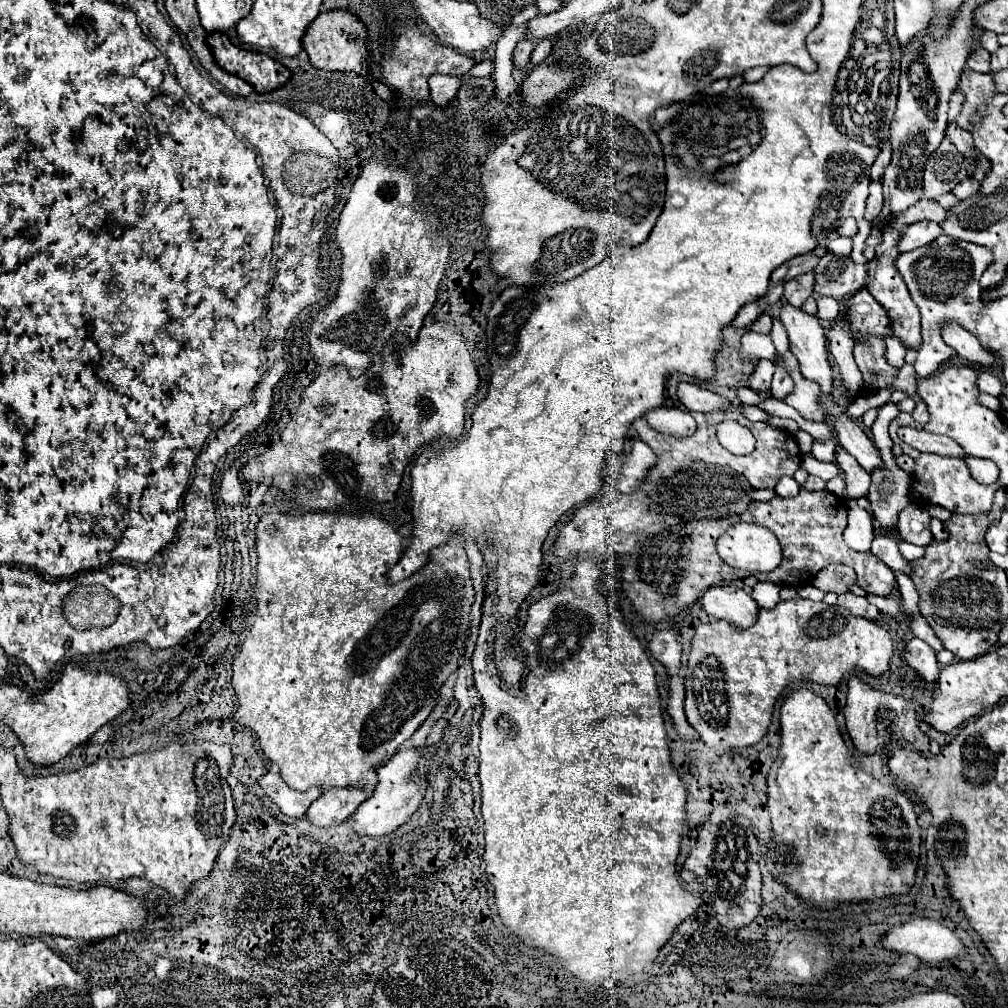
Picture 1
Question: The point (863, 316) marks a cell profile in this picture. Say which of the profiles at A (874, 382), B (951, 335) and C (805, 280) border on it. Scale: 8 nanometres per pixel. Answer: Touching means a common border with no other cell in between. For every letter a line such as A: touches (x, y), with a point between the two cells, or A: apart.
A: touches (869, 336)
B: apart
C: apart

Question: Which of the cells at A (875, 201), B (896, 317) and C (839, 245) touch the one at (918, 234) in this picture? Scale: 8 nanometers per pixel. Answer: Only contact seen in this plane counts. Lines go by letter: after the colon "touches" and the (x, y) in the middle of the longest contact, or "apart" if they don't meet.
A: apart
B: touches (898, 242)
C: apart

